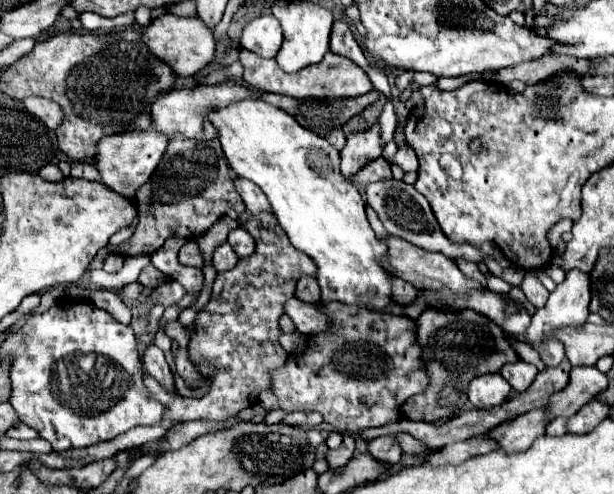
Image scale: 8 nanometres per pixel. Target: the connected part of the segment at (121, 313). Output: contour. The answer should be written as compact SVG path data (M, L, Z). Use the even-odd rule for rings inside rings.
M98 289L98 291L92 291L90 297L92 297L92 303L94 303L96 307L102 307L102 309L110 311L114 319L126 319L126 323L130 323L132 313L130 313L130 309L122 303L122 299L120 299L116 293Z

